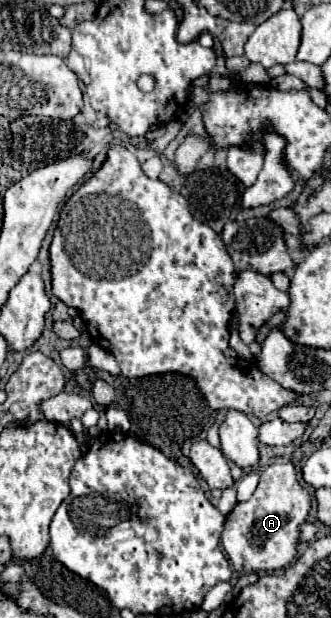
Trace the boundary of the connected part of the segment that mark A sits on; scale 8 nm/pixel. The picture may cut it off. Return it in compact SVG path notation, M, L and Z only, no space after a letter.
M292 462L268 466L250 500L238 502L228 514L222 548L238 572L276 572L296 560L300 528L312 510L312 494L300 484L298 474L300 468Z

